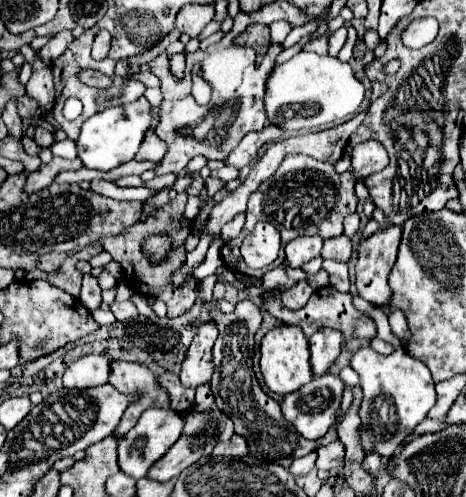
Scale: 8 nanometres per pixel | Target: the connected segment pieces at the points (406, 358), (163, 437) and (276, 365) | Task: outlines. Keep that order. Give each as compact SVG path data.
M364 347L352 357L350 365L360 375L364 389L364 401L360 409L362 447L376 449L382 457L392 457L394 449L422 419L426 419L428 411L436 403L432 375L422 361L408 355L404 349L396 349L392 355L380 355L372 347Z
M158 407L146 409L140 415L138 423L118 443L120 469L134 479L142 479L148 473L148 469L178 441L178 437L182 435L182 429L184 429L184 421L172 409L158 409Z
M278 325L272 331L268 331L262 339L260 345L260 371L264 377L266 387L284 397L288 393L298 391L302 385L306 385L312 379L312 369L310 369L310 351L308 351L308 339L296 325Z

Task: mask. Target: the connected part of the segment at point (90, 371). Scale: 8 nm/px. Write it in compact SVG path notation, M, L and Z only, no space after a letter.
M84 355L68 365L64 371L64 387L96 387L108 381L108 359L104 355Z

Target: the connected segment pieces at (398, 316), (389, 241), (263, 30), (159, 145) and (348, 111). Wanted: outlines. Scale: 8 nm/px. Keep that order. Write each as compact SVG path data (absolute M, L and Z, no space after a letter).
M394 311L388 319L390 319L392 333L394 333L402 343L408 343L408 339L410 339L410 329L408 329L408 323L406 323L406 319L404 319L404 313L402 313L402 311Z
M390 225L362 239L356 263L356 289L362 299L374 305L384 305L392 289L388 287L388 273L396 263L396 253L402 237L402 225Z
M252 25L242 35L236 37L236 43L252 47L258 53L258 57L262 57L270 45L270 29L266 25Z
M150 129L144 135L144 143L140 145L140 151L136 153L136 161L160 161L162 155L166 153L164 141Z
M300 51L290 61L274 65L266 81L264 111L270 125L282 131L324 131L352 119L364 99L364 85L352 75L348 63Z

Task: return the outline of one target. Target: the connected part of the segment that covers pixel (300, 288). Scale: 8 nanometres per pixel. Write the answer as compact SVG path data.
M300 281L296 287L292 287L292 289L282 293L282 303L288 309L300 309L310 299L312 293L314 293L314 289L310 287L310 283L308 281Z

